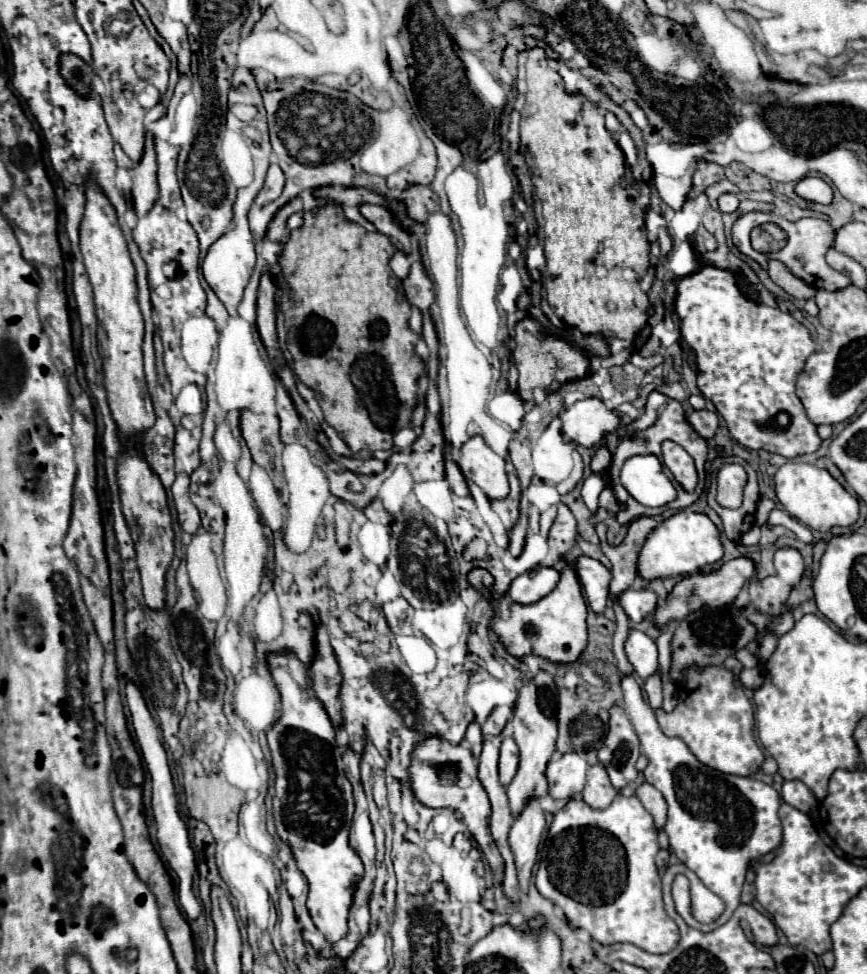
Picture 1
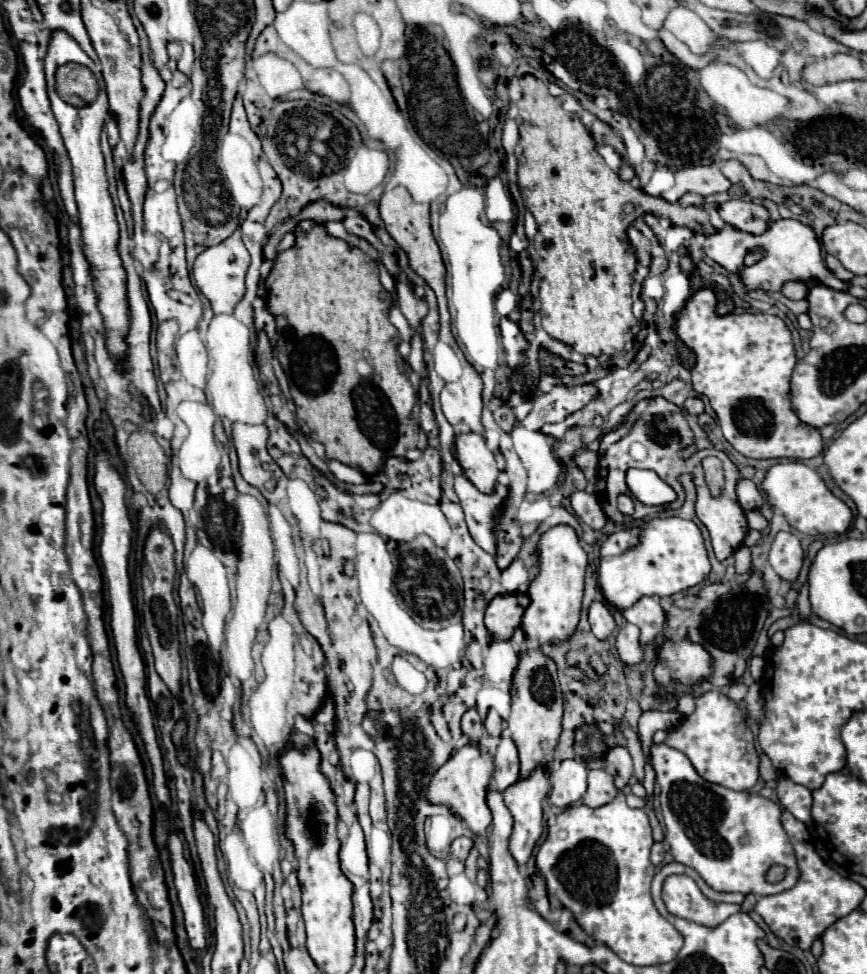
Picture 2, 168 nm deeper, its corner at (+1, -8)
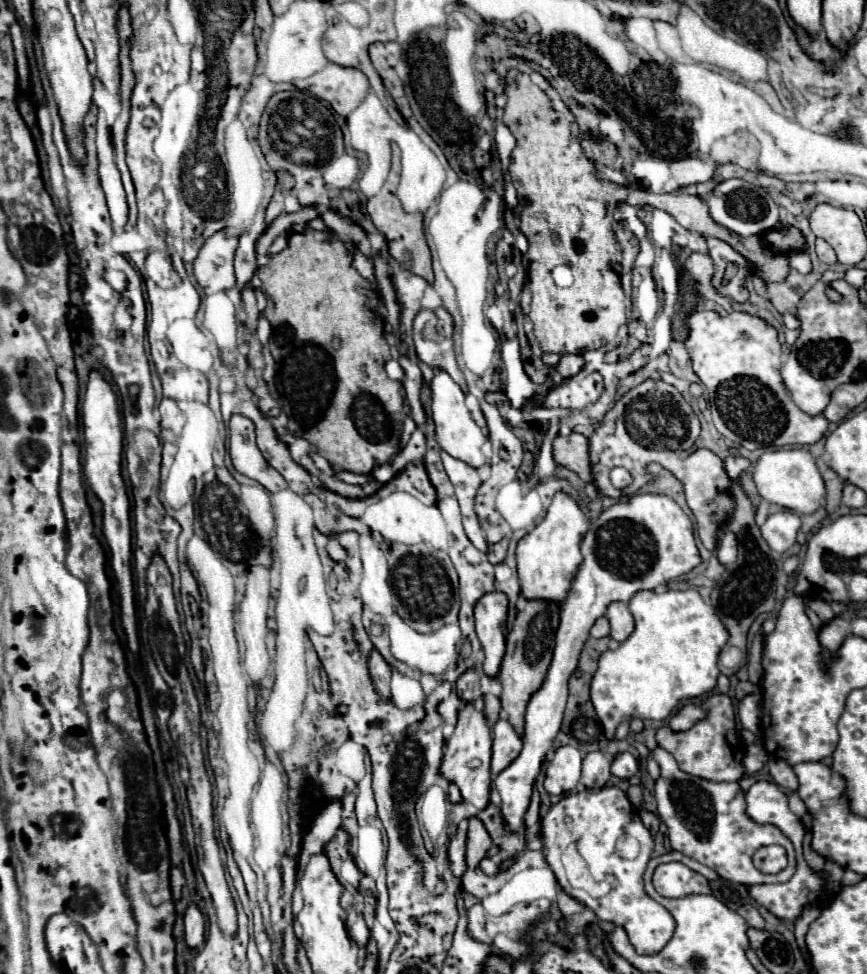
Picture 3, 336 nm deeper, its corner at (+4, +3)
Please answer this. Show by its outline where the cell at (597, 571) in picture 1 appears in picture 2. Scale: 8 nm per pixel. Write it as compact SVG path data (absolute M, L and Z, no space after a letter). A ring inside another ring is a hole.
M595 600L589 608L589 624L591 624L591 630L593 630L595 638L599 638L599 640L607 640L617 628L611 612L599 600Z

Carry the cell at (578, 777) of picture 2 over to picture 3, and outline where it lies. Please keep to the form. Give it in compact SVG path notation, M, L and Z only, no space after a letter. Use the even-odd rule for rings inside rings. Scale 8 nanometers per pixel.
M564 745L556 749L554 759L548 763L544 787L550 795L564 795L572 791L580 781L582 755L576 747Z

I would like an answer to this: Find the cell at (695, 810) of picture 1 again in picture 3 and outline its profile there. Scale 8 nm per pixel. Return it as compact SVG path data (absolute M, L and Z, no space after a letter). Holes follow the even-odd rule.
M660 747L654 749L654 759L660 765L654 797L658 803L658 815L668 827L668 839L674 851L708 865L722 879L746 887L760 883L784 883L792 877L796 871L792 841L788 841L788 837L784 837L784 833L780 833L774 825L756 825L756 821L744 813L744 791L738 783L714 783L692 777L676 765L676 759L668 751ZM772 843L778 843L788 851L788 867L776 875L764 875L752 865L752 855L756 849Z

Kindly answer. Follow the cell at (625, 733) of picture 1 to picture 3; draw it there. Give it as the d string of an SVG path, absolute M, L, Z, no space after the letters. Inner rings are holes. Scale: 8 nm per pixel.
M630 753L616 755L616 759L612 761L612 775L620 777L620 779L628 779L636 773L638 773L638 761Z

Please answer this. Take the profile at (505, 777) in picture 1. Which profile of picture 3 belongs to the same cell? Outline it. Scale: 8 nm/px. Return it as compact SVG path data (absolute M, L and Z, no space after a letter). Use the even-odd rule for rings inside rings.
M500 719L494 727L494 741L492 741L492 773L498 775L504 771L522 749L522 739L516 735L514 727L508 719Z

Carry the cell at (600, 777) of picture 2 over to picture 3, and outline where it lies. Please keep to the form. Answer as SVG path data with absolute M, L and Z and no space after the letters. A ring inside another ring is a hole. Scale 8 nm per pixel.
M596 751L596 753L588 753L582 761L582 785L586 789L600 789L608 783L608 779L612 777L610 773L610 757Z

